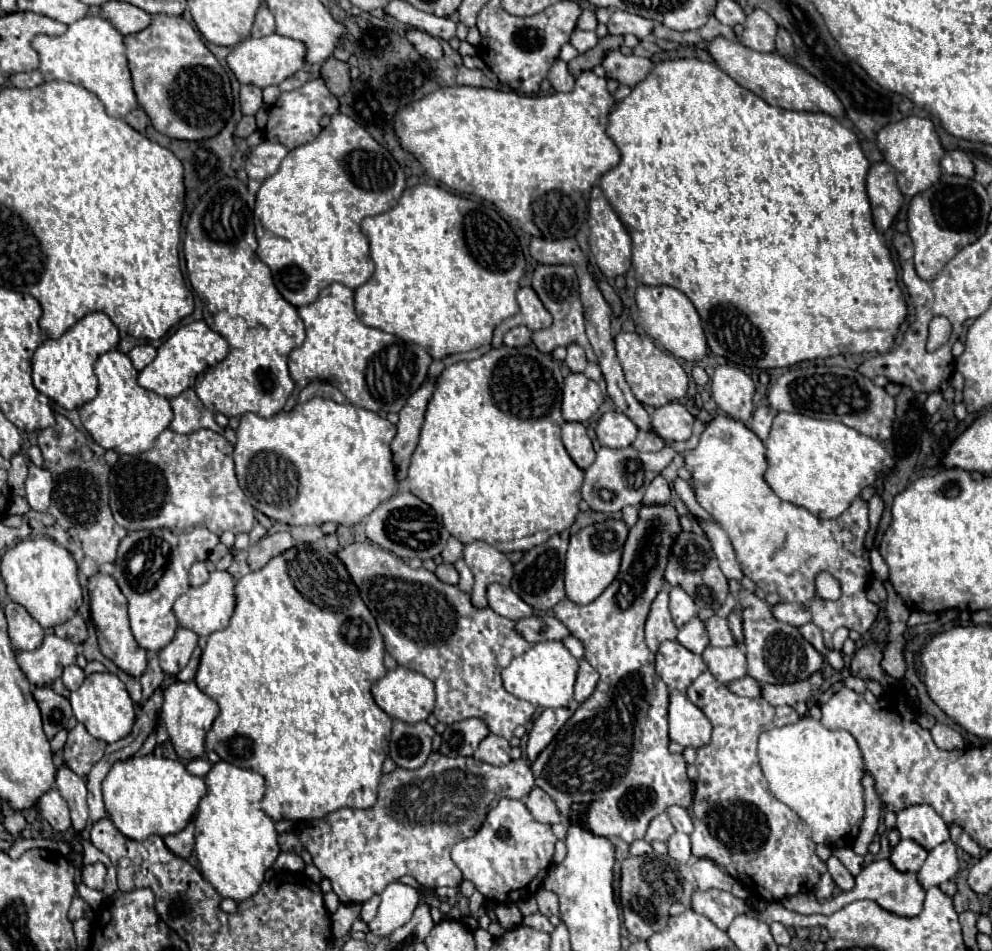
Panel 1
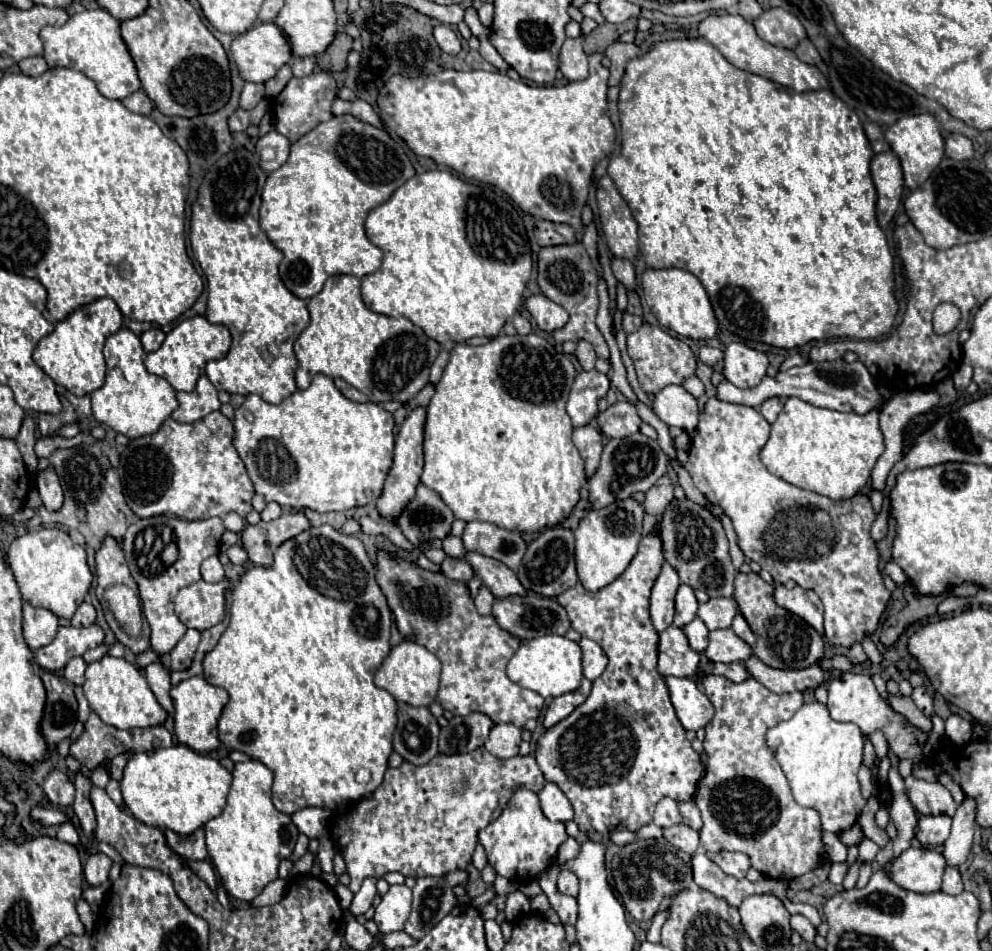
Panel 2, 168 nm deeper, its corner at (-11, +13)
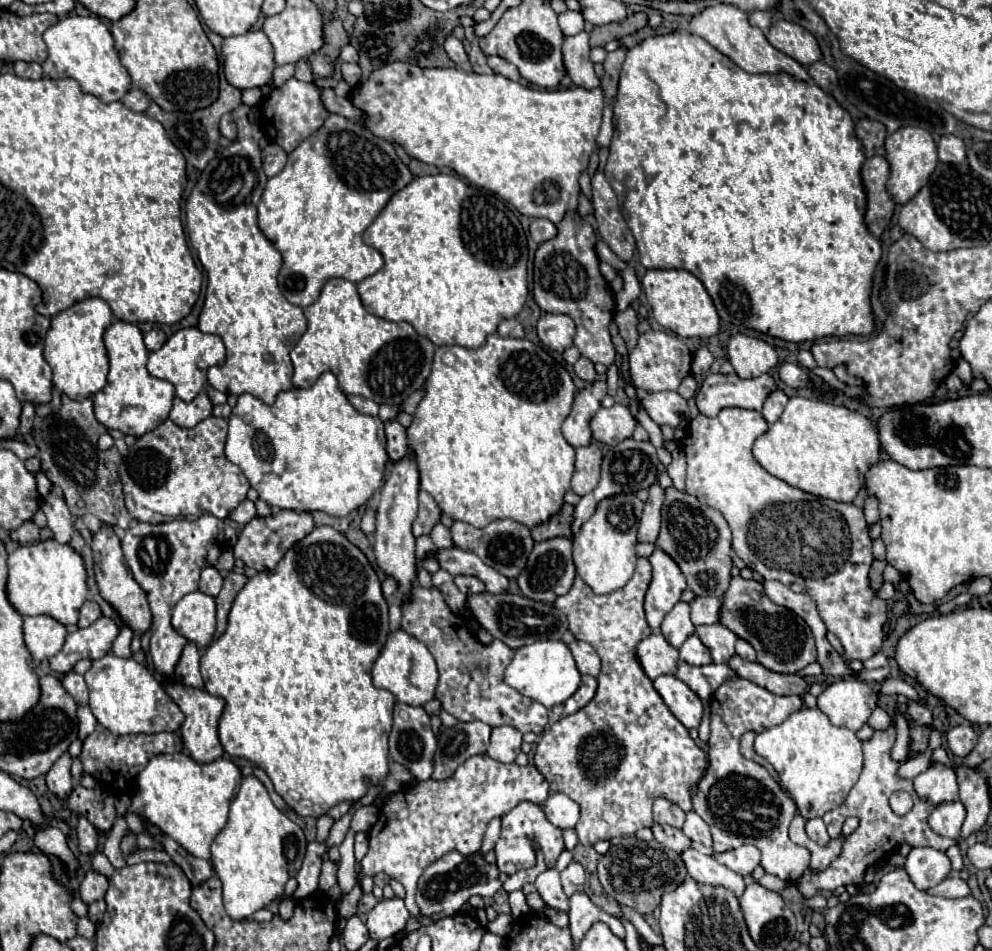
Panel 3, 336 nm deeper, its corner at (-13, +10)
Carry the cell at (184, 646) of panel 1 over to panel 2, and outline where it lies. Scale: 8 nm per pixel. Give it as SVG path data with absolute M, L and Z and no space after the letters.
M197 630L185 632L185 636L179 640L179 644L169 654L171 656L171 664L169 664L171 670L187 670L191 666L199 638L201 638L201 632L197 632Z

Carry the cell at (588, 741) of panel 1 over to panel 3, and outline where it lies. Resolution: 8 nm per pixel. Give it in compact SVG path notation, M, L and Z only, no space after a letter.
M639 557L635 573L625 587L611 591L609 595L595 595L577 577L571 591L555 599L555 607L569 617L569 631L575 635L575 639L591 643L599 653L603 665L601 675L597 677L597 693L589 701L589 705L573 715L561 717L557 723L545 729L535 749L535 767L547 779L551 793L565 793L579 803L581 819L575 831L583 845L593 845L597 841L621 835L635 835L639 829L651 827L651 805L655 797L665 797L679 805L683 811L691 811L691 795L707 769L707 755L695 745L689 731L663 703L661 695L653 687L653 681L647 679L637 657L639 641L651 635L643 609L643 599L651 583L651 573L653 571L649 559Z

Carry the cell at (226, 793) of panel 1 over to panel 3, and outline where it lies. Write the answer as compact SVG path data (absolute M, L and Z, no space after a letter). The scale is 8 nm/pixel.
M255 775L243 777L239 793L231 801L227 825L211 845L215 873L223 883L227 915L241 921L281 897L287 879L295 877L301 867L305 847L307 839L301 827L273 805L267 787Z

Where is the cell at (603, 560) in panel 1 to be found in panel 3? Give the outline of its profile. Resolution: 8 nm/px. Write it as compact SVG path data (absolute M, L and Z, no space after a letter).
M619 495L603 499L595 515L581 525L579 535L573 537L573 561L579 577L597 593L611 593L621 589L635 571L637 563L637 529L643 501L635 495Z

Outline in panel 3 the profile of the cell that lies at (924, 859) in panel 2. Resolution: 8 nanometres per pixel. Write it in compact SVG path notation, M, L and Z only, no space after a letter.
M913 847L907 855L905 871L919 891L927 891L949 875L951 861L943 851L931 847Z

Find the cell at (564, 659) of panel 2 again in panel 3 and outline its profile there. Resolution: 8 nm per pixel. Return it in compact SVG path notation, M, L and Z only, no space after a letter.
M537 641L515 651L513 661L505 669L505 683L549 709L553 705L565 703L579 689L581 673L569 647L563 641Z

